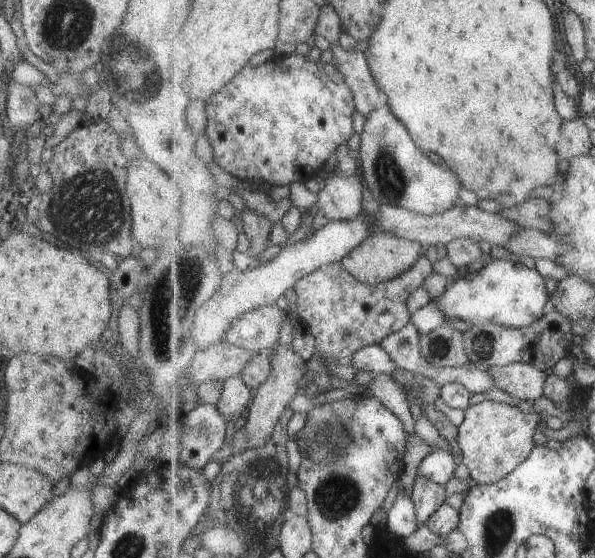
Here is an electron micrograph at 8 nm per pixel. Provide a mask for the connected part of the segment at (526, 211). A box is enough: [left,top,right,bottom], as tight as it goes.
[499,197,554,233]

